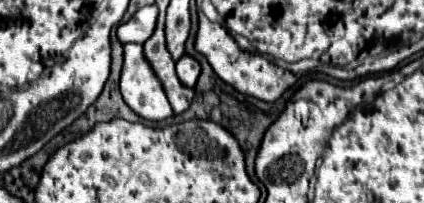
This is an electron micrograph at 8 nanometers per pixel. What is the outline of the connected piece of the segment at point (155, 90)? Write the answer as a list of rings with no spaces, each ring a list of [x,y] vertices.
[[[141,44],[123,46],[123,70],[119,82],[125,104],[141,118],[159,122],[173,114],[159,78],[143,56]]]

